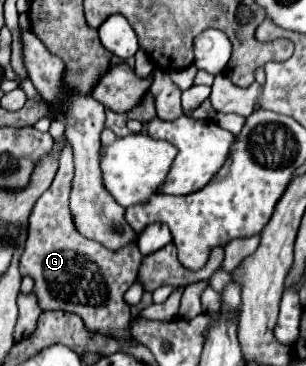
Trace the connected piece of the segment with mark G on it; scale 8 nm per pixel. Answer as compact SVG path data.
M52 121L48 131L56 141L64 143L62 155L58 159L56 177L46 193L34 203L28 219L26 247L20 257L20 273L34 279L32 293L38 299L42 311L70 311L82 317L88 329L104 333L116 339L132 339L130 335L130 307L124 303L124 293L136 281L136 273L142 261L142 253L136 245L110 251L98 241L86 239L74 229L68 211L70 183L74 175L74 157L70 143L64 141L64 123Z

